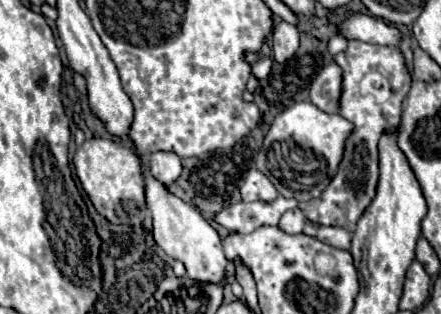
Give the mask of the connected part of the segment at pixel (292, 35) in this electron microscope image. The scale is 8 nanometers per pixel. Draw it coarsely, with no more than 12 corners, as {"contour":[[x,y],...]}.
{"contour":[[281,22],[273,30],[273,60],[283,64],[299,48],[299,32]]}

